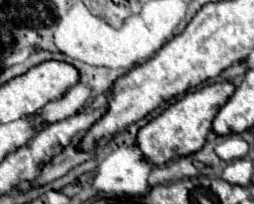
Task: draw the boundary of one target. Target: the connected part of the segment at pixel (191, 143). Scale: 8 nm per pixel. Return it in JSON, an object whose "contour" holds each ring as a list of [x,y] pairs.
{"contour":[[[229,81],[215,83],[215,85],[207,85],[199,91],[187,93],[183,99],[169,105],[161,115],[151,119],[145,127],[141,127],[137,131],[137,147],[143,155],[143,159],[147,159],[151,165],[163,165],[171,159],[197,153],[207,141],[207,135],[211,131],[211,123],[213,123],[213,117],[217,115],[217,109],[221,109],[221,105],[225,105],[225,101],[229,99],[229,93],[233,93],[233,89],[235,87]]]}

